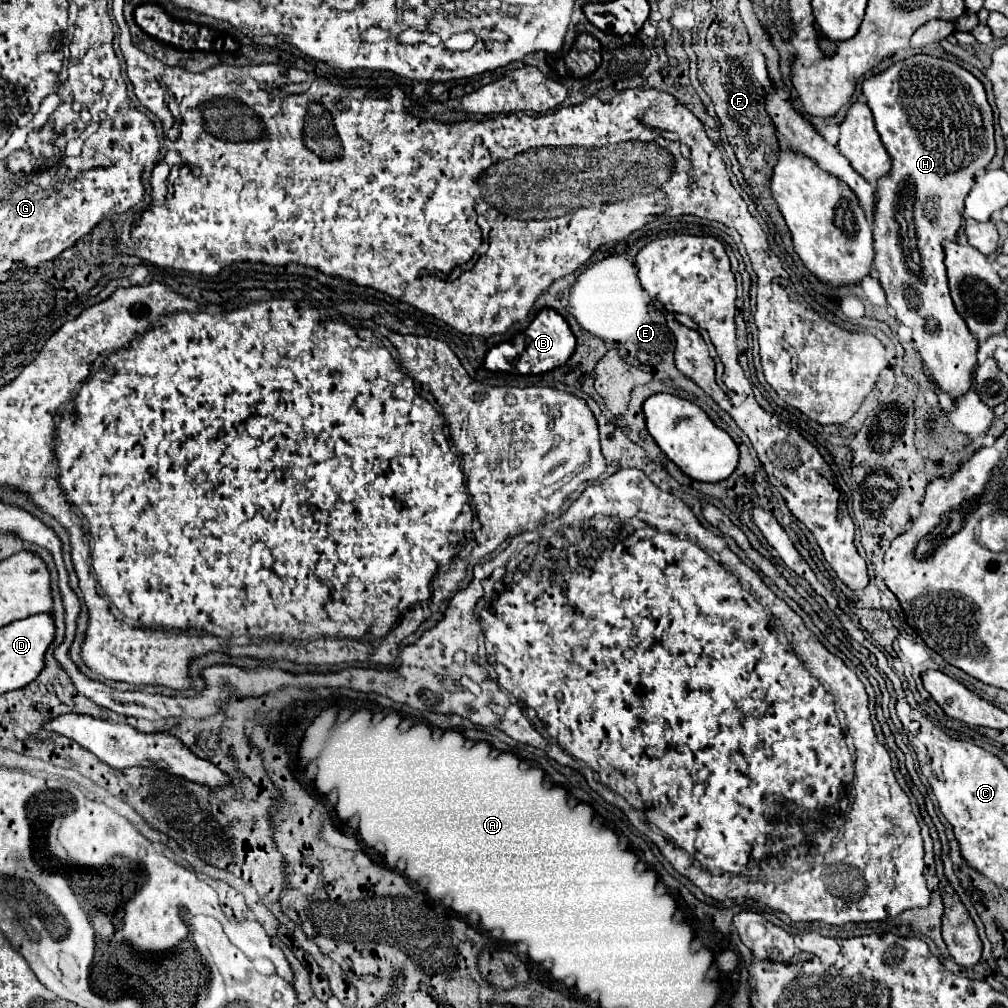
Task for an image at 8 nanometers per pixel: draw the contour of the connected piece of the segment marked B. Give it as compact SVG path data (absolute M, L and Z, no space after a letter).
M542 308L524 332L512 336L506 342L492 346L486 354L484 366L492 372L502 370L510 374L542 374L562 366L574 354L574 344L576 344L576 338L568 322L552 308Z

